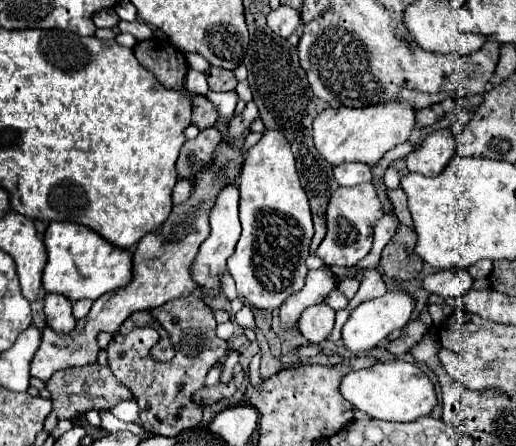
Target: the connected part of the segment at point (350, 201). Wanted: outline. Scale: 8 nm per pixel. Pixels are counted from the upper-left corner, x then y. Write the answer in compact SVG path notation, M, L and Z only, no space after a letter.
M372 182L358 184L352 188L338 188L328 204L326 210L326 226L328 232L314 252L318 258L324 260L326 266L354 266L358 264L372 248L372 234L374 224L382 218L382 202L378 200L376 188Z

